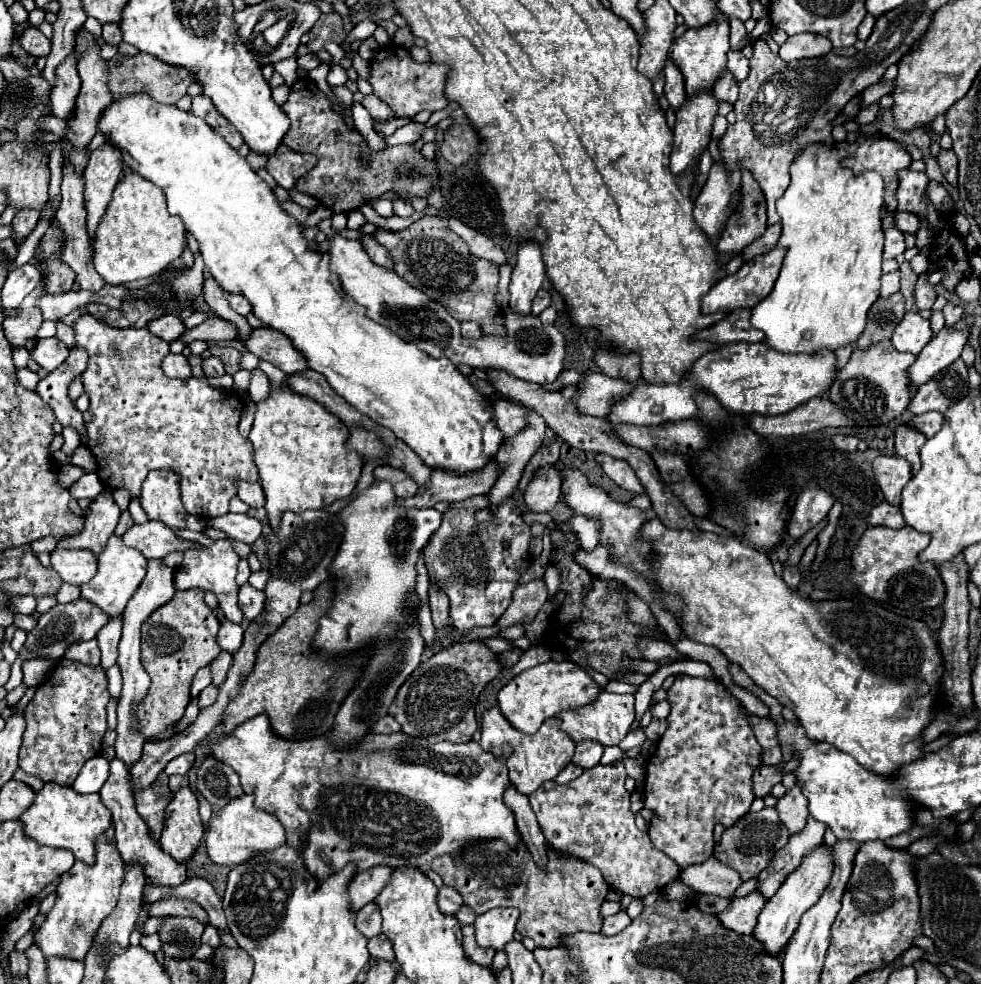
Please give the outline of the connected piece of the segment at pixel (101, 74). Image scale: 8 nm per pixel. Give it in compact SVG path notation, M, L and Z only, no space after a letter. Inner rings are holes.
M81 28L77 32L77 38L75 38L75 58L77 58L77 72L79 72L79 78L81 78L81 92L77 96L75 118L67 122L69 128L71 128L71 134L67 134L67 140L75 146L75 150L73 152L67 152L65 156L69 156L69 160L73 162L75 170L81 172L87 166L87 160L89 160L89 154L85 154L83 148L95 136L95 132L97 132L97 120L99 120L101 112L107 108L107 104L113 100L113 94L109 92L109 86L105 84L105 76L109 76L107 60L101 58L97 40L85 28Z

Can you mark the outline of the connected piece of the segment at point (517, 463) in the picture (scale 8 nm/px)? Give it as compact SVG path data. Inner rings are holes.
M527 408L527 426L521 432L517 432L517 436L503 440L497 456L493 458L497 460L497 464L501 464L503 472L497 478L497 484L493 484L493 488L485 494L491 508L497 508L503 500L511 498L527 462L543 442L541 436L545 436L545 428L547 424L543 416Z

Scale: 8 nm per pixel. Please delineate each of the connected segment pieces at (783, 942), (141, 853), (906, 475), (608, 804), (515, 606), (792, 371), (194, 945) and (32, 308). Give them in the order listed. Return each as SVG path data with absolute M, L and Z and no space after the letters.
M823 842L817 848L813 848L813 852L809 852L809 856L805 856L805 860L801 860L801 866L795 868L785 878L783 886L777 890L777 894L771 900L767 900L763 912L759 914L753 936L765 944L767 952L779 954L787 946L789 938L797 930L801 916L821 898L825 884L829 884L829 876L833 876L833 850Z
M111 760L111 770L109 770L109 778L105 782L105 786L99 790L103 804L111 810L113 814L113 826L115 826L115 840L117 840L117 848L121 852L121 858L125 864L131 862L139 862L143 866L145 878L153 884L167 884L167 886L177 886L181 882L185 882L187 874L185 874L185 864L173 860L169 854L165 854L159 844L155 840L151 840L149 836L149 828L143 822L143 818L137 814L135 810L135 794L131 790L131 776L127 766L121 760Z
M877 456L873 462L875 480L885 496L885 502L899 506L901 490L911 480L911 466L905 458L899 456Z
M621 760L607 766L597 764L567 784L541 784L529 800L549 846L597 866L611 890L643 898L677 880L679 866L663 852L657 852L647 832L635 826L635 816L629 810L629 792L623 786L625 778Z
M531 580L527 584L519 584L513 592L513 600L501 620L497 620L497 628L509 628L509 626L525 626L529 624L541 606L547 600L547 586L543 580Z
M733 342L711 352L705 352L695 360L693 368L683 374L679 384L641 384L629 396L625 396L625 406L613 406L607 420L611 424L635 424L635 426L659 426L675 424L687 418L695 418L697 402L695 396L705 392L715 396L715 400L729 414L785 414L807 400L821 396L829 390L835 380L835 354L777 354L777 350L767 348L763 342Z
M167 916L159 930L165 956L191 958L201 944L203 928L205 928L205 924L201 924L199 920Z
M43 282L37 290L33 290L23 302L21 302L21 314L15 318L5 318L3 320L3 330L5 338L13 348L23 348L29 340L35 340L37 330L43 322L41 312L37 310L37 300L43 294Z

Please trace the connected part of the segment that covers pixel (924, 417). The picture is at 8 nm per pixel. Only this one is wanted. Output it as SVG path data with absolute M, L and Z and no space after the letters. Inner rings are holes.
M925 412L921 416L907 416L907 418L899 418L899 422L905 422L905 424L911 424L915 426L919 432L923 432L927 438L931 438L935 432L941 430L943 426L943 414L939 412Z

